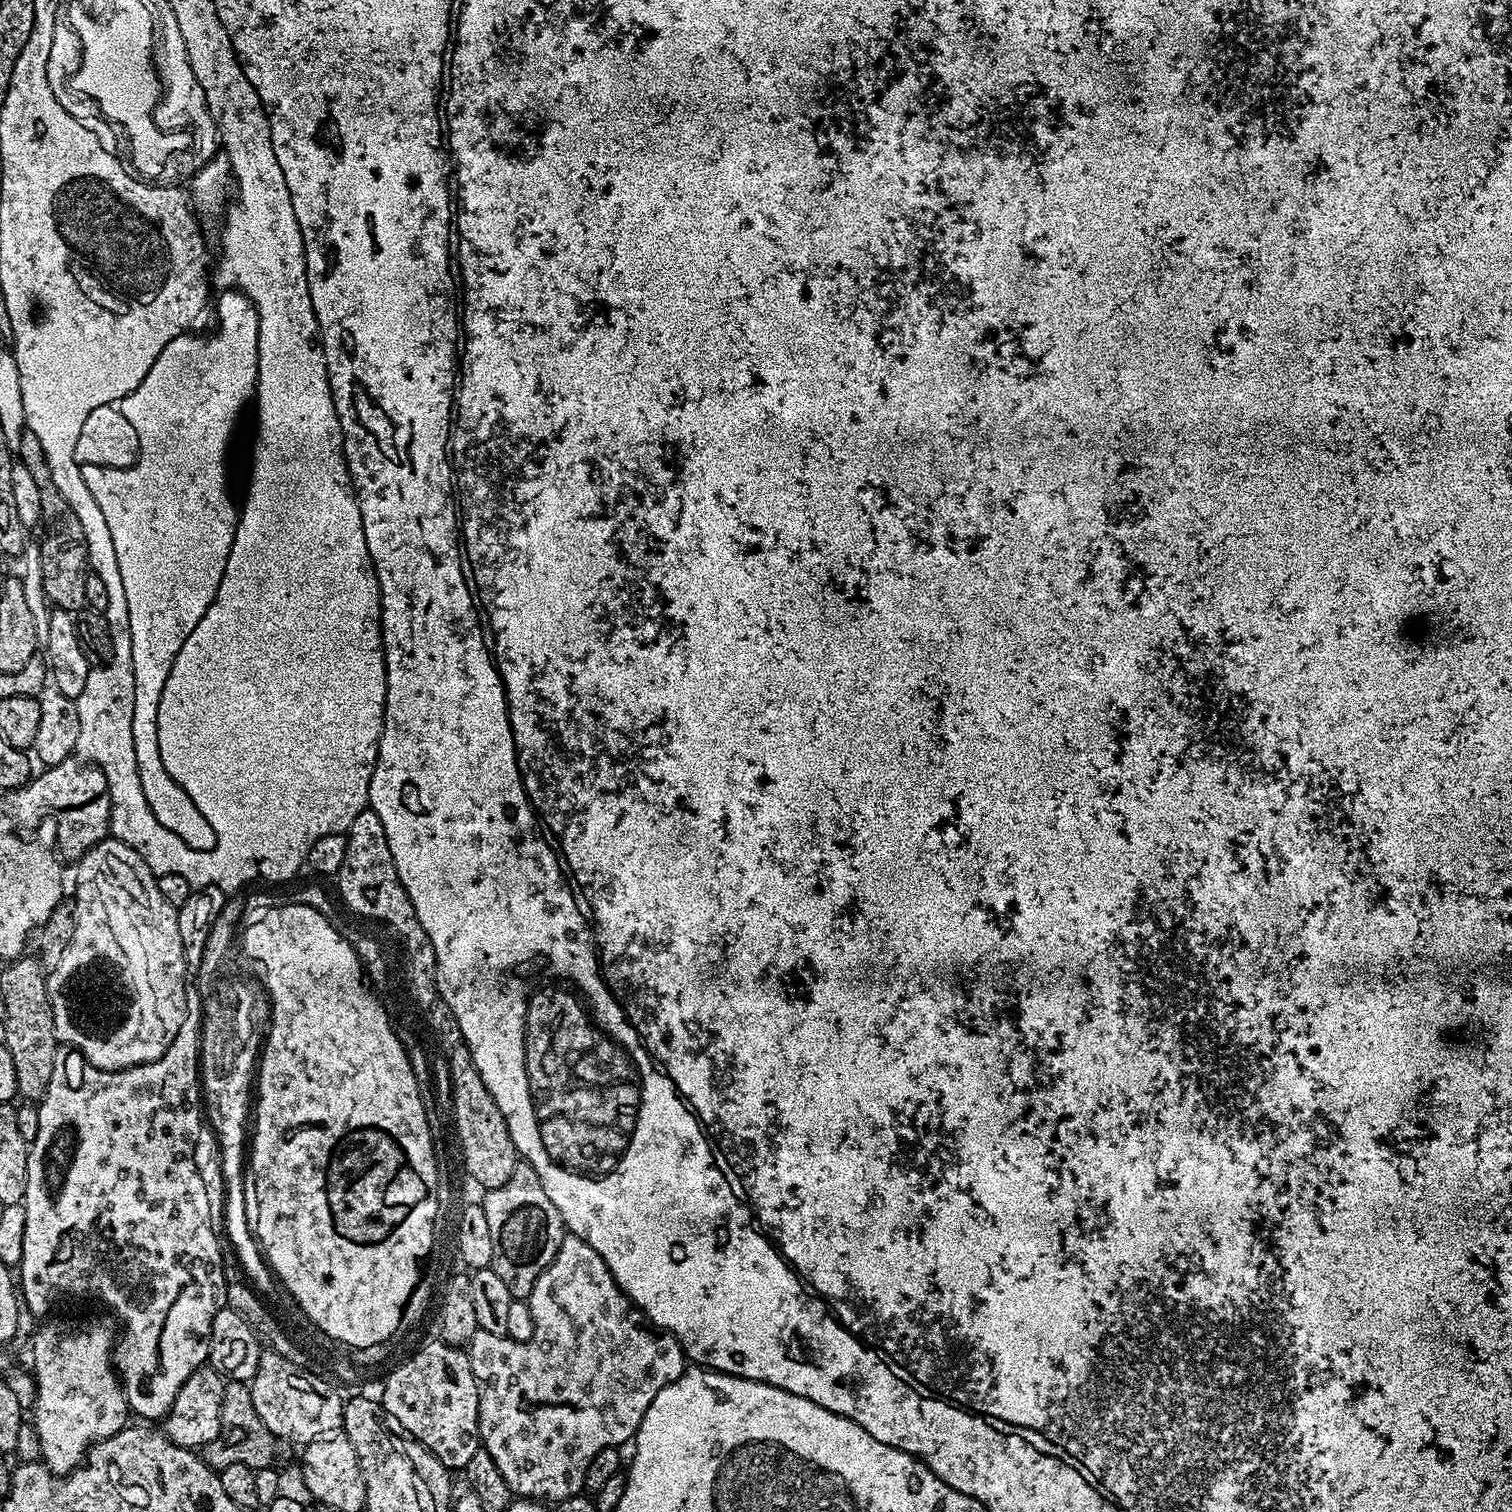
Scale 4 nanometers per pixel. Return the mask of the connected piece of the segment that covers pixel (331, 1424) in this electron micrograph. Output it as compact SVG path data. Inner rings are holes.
M264 1350L260 1353L258 1370L250 1382L258 1418L262 1418L262 1422L274 1434L296 1446L327 1438L344 1427L345 1397L336 1393L337 1385L332 1382L327 1384L316 1376L307 1376L306 1372L282 1354Z

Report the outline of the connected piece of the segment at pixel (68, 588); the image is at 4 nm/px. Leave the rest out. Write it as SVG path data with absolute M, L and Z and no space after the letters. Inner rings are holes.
M25 430L22 434L22 442L18 449L18 464L19 467L21 464L28 471L28 476L32 479L37 494L40 495L40 520L44 523L44 537L39 537L38 543L44 597L48 599L49 605L53 609L61 608L75 614L85 607L86 578L90 574L88 555L86 554L86 534L82 534L82 526L78 523L78 517L74 514L74 510L70 510L70 505L62 499L62 494L58 494L57 488L54 487L54 478L50 478L50 466L46 466L46 454L42 454L42 445L39 444L38 437L33 432Z

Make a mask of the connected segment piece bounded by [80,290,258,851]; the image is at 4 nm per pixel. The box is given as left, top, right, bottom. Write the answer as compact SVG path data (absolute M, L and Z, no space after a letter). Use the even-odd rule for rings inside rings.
M224 290L219 293L220 301L216 304L216 316L220 321L216 324L216 332L209 336L200 336L196 340L196 348L184 348L181 352L165 351L158 354L157 363L150 367L149 372L142 379L140 385L127 397L119 401L118 409L125 416L131 426L138 432L140 443L140 456L132 468L110 469L96 465L82 465L82 479L85 480L90 495L98 507L102 509L102 515L106 517L106 523L110 529L110 538L114 542L114 554L118 558L118 571L122 574L122 586L126 589L127 609L130 612L130 654L134 662L134 719L130 722L130 734L134 734L134 762L138 766L138 782L142 786L142 795L150 805L150 811L170 834L178 834L186 846L194 850L210 851L216 845L214 826L202 818L198 806L194 806L190 794L170 778L166 766L162 763L162 754L158 750L158 701L162 698L162 689L166 686L166 678L170 678L170 666L174 666L174 658L178 658L178 650L182 650L182 642L190 638L194 626L198 626L202 614L210 610L210 602L214 602L214 594L218 594L218 582L222 582L222 574L226 570L226 558L230 557L230 550L234 544L235 530L237 526L238 508L232 505L228 497L228 488L224 485L224 455L228 452L228 439L232 436L232 427L236 424L236 415L244 403L253 399L258 378L258 314L256 308L250 302L246 293L239 290ZM192 464L200 464L200 472L192 472ZM172 496L184 496L184 504L172 504ZM172 508L184 508L180 512L180 528L172 528Z

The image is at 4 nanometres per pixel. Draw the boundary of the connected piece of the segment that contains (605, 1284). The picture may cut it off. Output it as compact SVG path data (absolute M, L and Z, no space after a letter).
M565 1235L558 1254L550 1262L548 1269L540 1275L538 1282L534 1282L534 1290L528 1296L527 1302L534 1314L534 1334L531 1340L519 1344L516 1340L508 1339L507 1335L495 1336L479 1331L474 1334L467 1349L468 1361L472 1363L472 1373L480 1391L480 1438L483 1451L488 1452L490 1458L494 1458L498 1470L502 1470L502 1478L506 1478L506 1486L510 1486L513 1497L559 1502L569 1500L571 1496L581 1495L586 1466L590 1466L598 1450L624 1446L627 1440L629 1443L635 1437L650 1402L654 1402L654 1394L658 1394L658 1390L662 1390L671 1380L678 1379L686 1371L686 1357L680 1344L671 1334L646 1323L644 1313L616 1285L606 1262L585 1240L579 1240L577 1236Z

